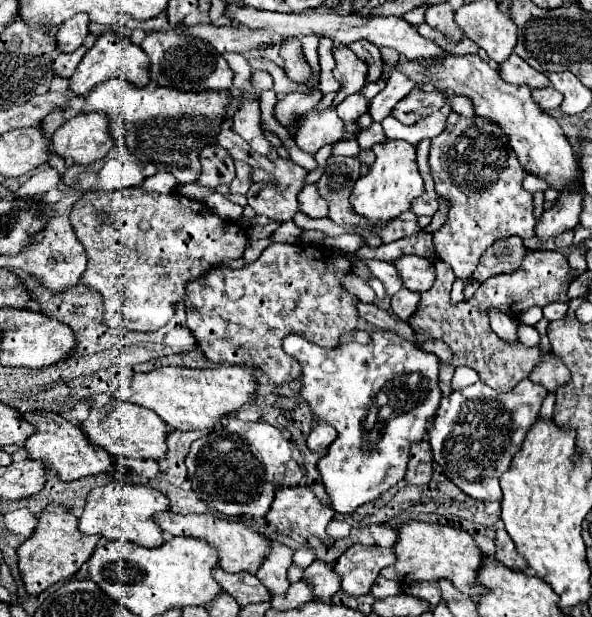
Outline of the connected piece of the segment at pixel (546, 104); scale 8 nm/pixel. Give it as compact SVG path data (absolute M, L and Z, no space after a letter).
M544 87L544 89L534 89L532 91L534 103L540 109L558 109L562 105L562 93L558 93L554 87Z

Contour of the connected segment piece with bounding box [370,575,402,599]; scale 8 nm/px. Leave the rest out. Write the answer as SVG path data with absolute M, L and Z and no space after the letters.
M382 575L376 579L374 587L372 587L372 595L376 599L382 599L382 597L388 597L388 595L398 595L402 591L402 587L396 583L396 581L390 581L390 579L384 579Z

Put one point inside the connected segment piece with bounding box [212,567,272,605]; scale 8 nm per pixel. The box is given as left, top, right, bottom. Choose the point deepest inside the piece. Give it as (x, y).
(244, 587)

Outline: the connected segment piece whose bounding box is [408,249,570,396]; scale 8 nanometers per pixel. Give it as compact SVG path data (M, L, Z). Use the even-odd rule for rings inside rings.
M528 251L528 255L516 271L490 277L480 285L472 299L460 303L450 301L450 289L454 281L456 277L450 265L446 265L444 261L436 261L436 281L432 289L420 295L418 313L414 313L414 317L410 317L408 323L414 329L416 337L438 337L446 341L454 353L454 363L451 365L440 362L439 387L443 396L449 396L453 392L450 381L458 365L476 369L480 379L486 381L486 385L490 385L498 393L506 393L518 381L530 375L530 371L544 359L544 353L540 347L526 347L522 343L510 345L500 341L500 337L490 329L486 311L496 308L509 315L510 312L520 314L531 306L544 307L548 301L560 299L560 295L566 295L570 285L568 261L560 251Z

